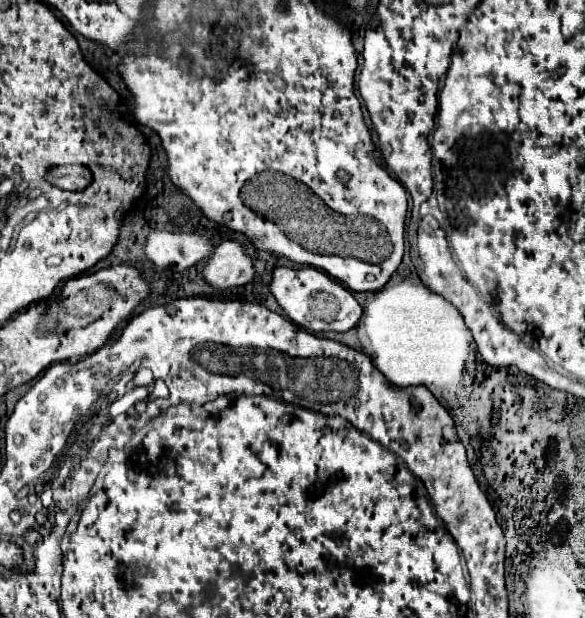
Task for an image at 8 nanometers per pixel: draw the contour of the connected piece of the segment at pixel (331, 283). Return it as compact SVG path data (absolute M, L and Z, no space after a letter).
M277 267L273 271L271 279L271 293L275 295L277 303L283 307L285 315L303 327L309 333L321 333L321 331L349 331L357 325L363 309L351 295L347 287L343 287L333 277L325 275L323 271L315 267Z

